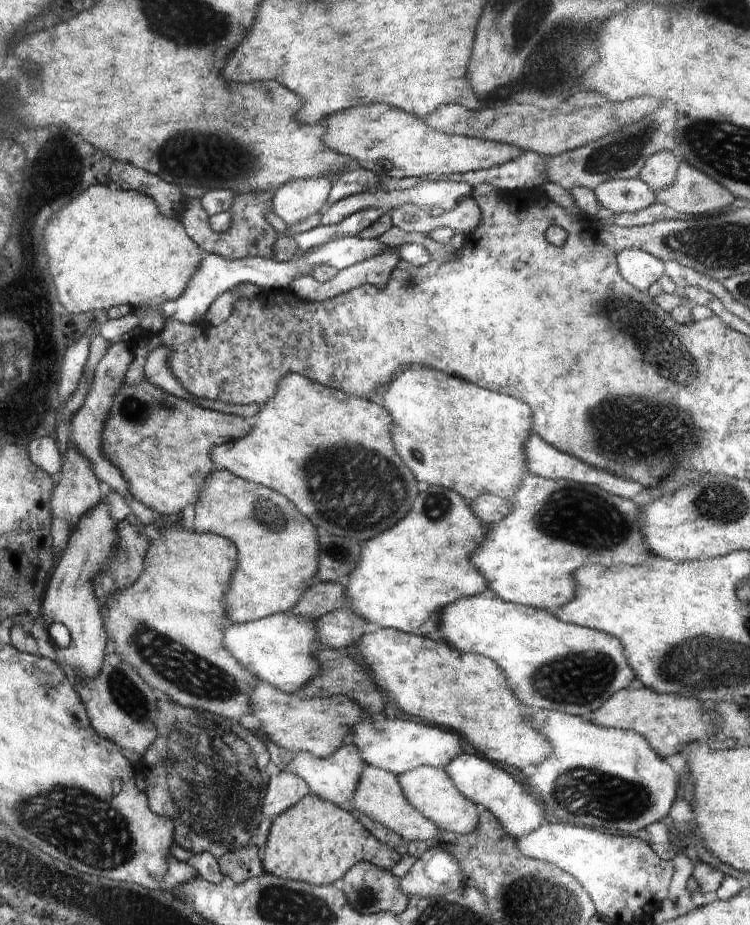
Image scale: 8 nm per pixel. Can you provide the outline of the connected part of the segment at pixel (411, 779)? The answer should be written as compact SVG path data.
M422 766L417 769L408 770L406 773L397 775L400 780L402 791L405 792L406 799L410 806L424 814L426 818L436 823L441 831L450 831L459 835L470 835L480 825L481 808L470 802L468 798L458 791L450 776L444 769Z

